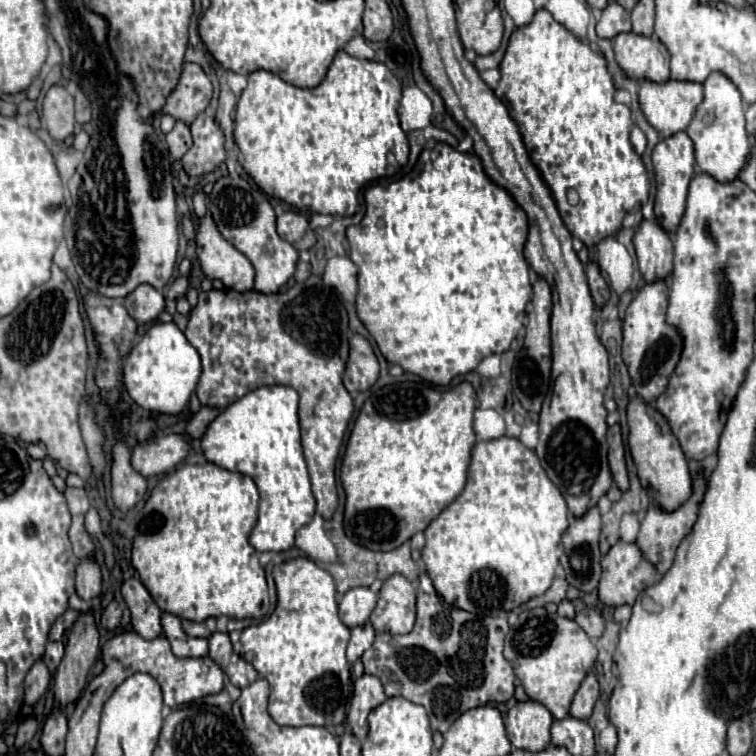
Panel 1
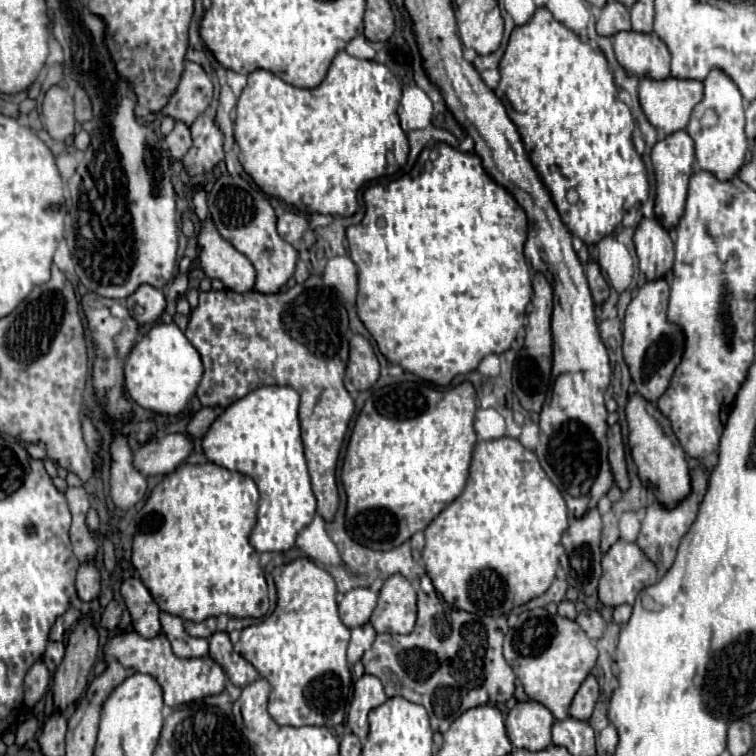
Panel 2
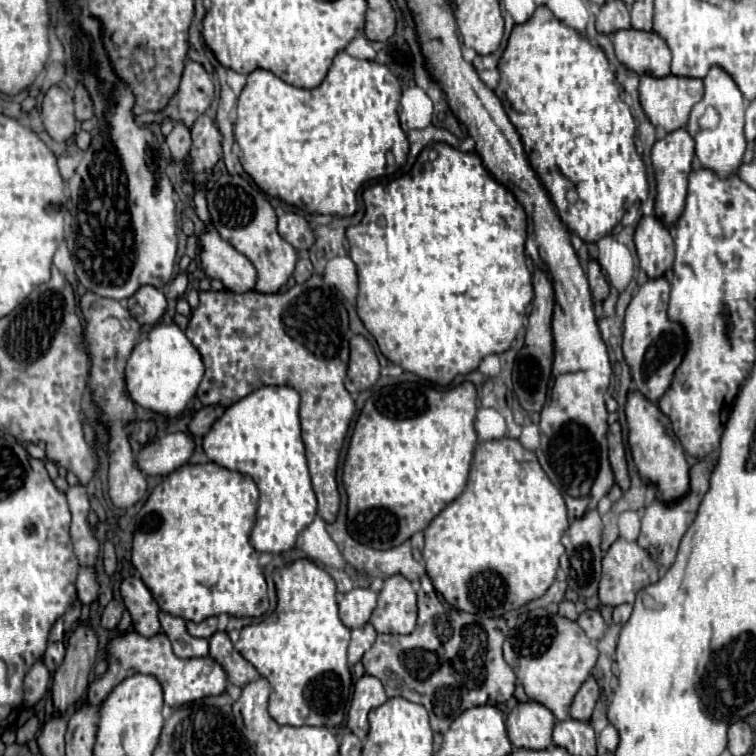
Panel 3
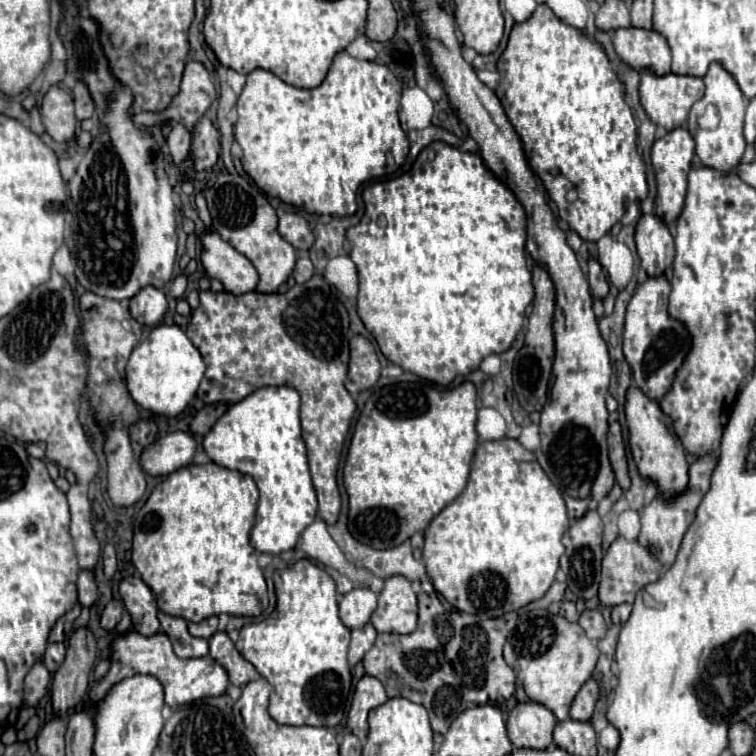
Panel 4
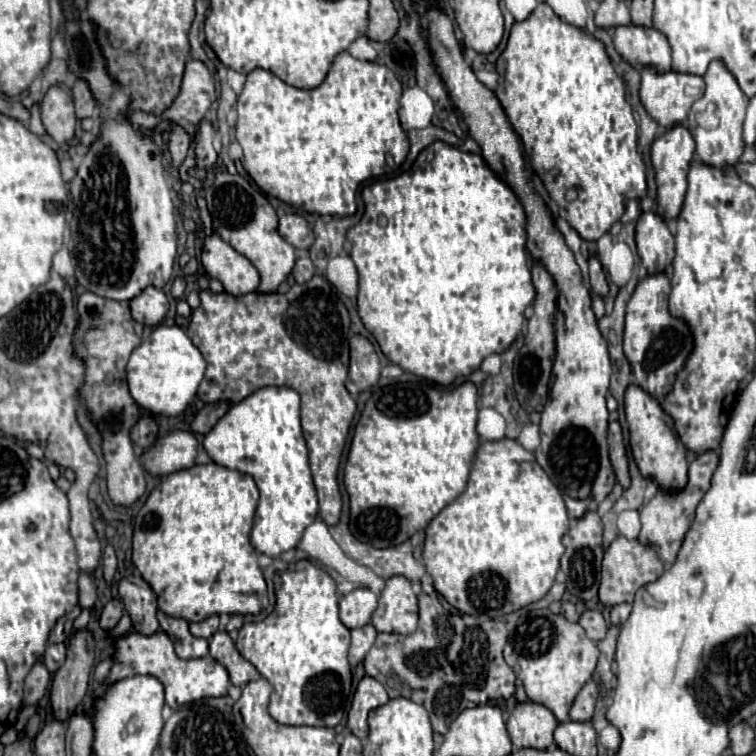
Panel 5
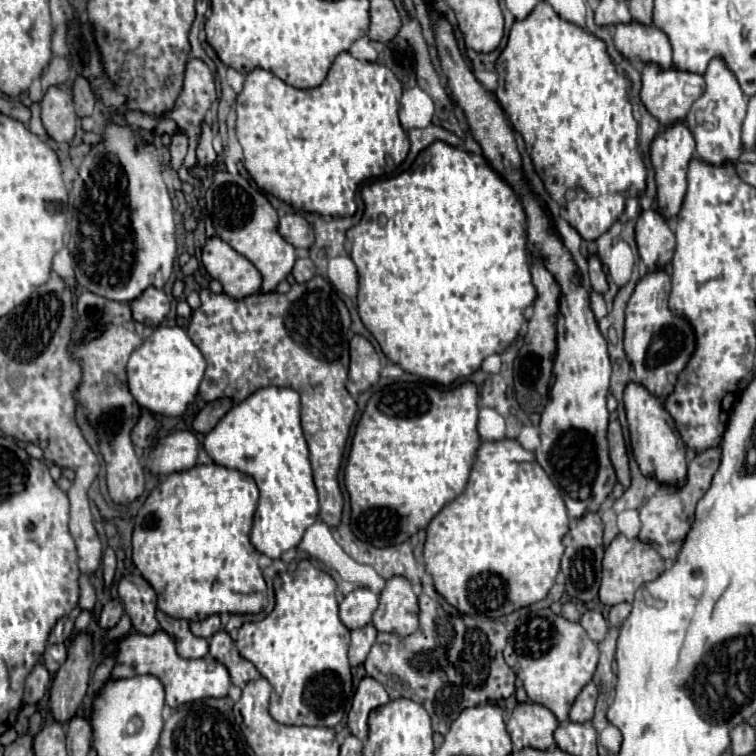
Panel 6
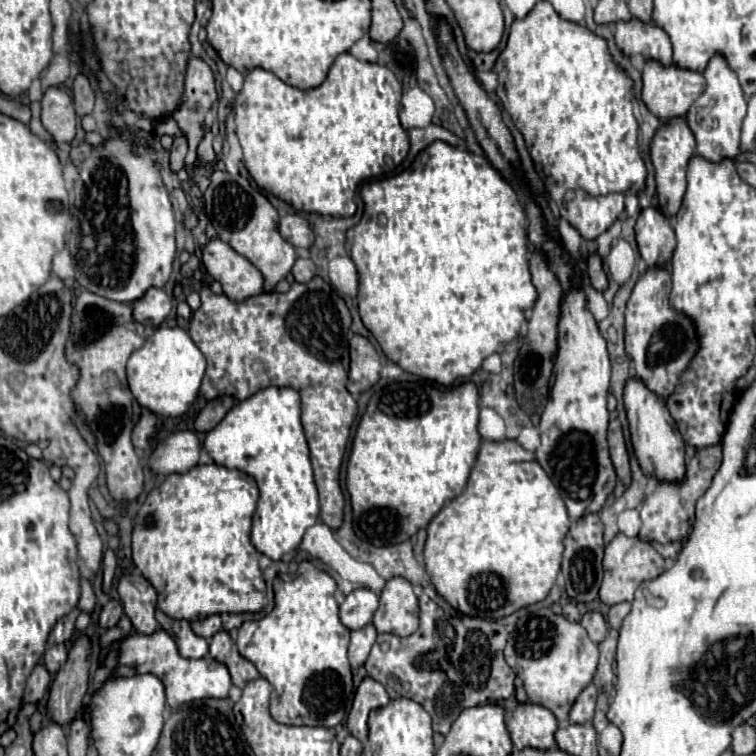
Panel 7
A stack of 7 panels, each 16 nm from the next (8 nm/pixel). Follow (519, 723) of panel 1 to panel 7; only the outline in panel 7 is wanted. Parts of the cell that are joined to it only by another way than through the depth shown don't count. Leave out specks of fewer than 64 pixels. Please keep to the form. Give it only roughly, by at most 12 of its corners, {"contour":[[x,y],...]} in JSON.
{"contour":[[518,704],[508,722],[516,748],[554,746],[556,716],[540,704]]}

